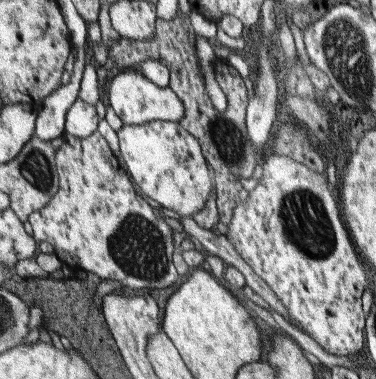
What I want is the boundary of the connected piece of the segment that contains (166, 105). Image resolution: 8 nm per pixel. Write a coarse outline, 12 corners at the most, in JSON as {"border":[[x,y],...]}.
{"border":[[113,70],[105,106],[123,124],[179,122],[181,98],[137,70]]}

